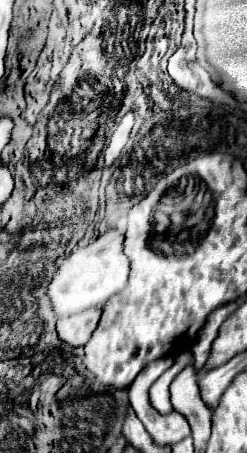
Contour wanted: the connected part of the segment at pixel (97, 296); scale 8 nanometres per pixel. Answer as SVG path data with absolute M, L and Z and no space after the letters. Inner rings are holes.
M125 226L111 228L99 238L95 238L91 244L71 250L71 254L67 254L61 260L59 268L51 278L51 284L47 286L47 296L57 316L77 314L87 308L99 308L102 312L105 300L113 294L119 294L127 286L130 262L123 254L123 234L125 234Z

